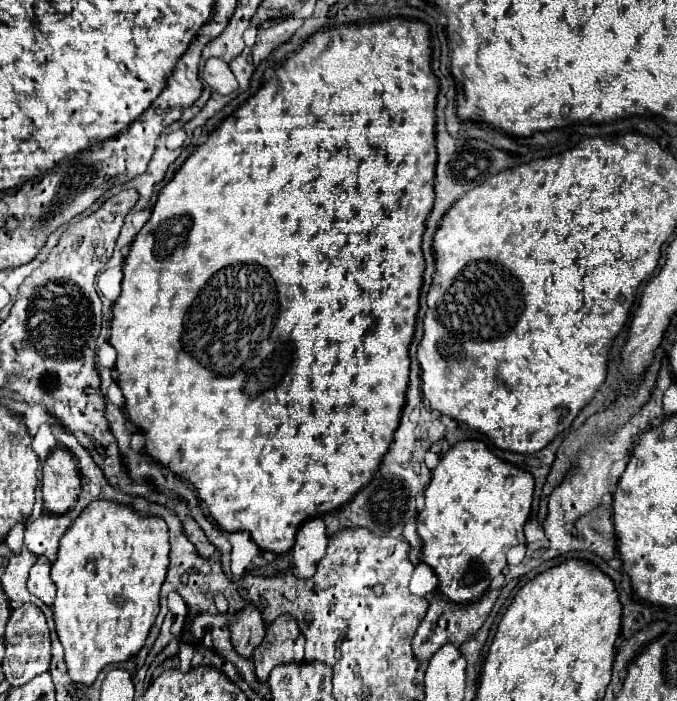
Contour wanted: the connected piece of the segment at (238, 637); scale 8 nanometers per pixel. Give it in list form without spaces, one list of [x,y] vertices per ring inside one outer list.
[[[249,603],[241,611],[231,615],[229,629],[235,651],[249,659],[253,655],[253,649],[257,647],[257,643],[261,643],[265,635],[265,621],[261,611],[253,603]]]

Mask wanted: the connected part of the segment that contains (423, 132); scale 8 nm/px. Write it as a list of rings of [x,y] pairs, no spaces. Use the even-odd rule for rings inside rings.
[[[387,17],[369,23],[343,23],[343,25],[325,25],[315,31],[291,57],[283,61],[283,65],[275,71],[275,85],[263,85],[251,99],[247,99],[237,111],[230,116],[207,137],[203,145],[183,163],[183,167],[175,173],[175,177],[161,189],[159,199],[153,207],[151,219],[145,227],[137,233],[131,251],[123,265],[123,283],[121,295],[113,305],[113,321],[111,321],[111,339],[109,343],[117,351],[115,369],[119,375],[119,387],[125,397],[125,411],[131,423],[135,423],[143,435],[147,437],[145,451],[159,463],[167,465],[173,473],[187,473],[189,483],[195,487],[199,499],[207,505],[211,519],[221,525],[225,531],[247,531],[255,539],[255,543],[273,553],[285,553],[295,543],[295,533],[305,519],[315,515],[327,513],[343,503],[347,503],[365,483],[369,483],[375,471],[385,457],[393,441],[393,433],[399,427],[399,417],[405,405],[405,393],[409,385],[409,343],[415,331],[415,319],[419,311],[419,293],[423,285],[423,271],[425,259],[421,253],[421,237],[425,233],[427,213],[433,207],[433,183],[435,183],[435,167],[437,167],[437,149],[435,149],[435,105],[439,93],[439,81],[431,69],[431,41],[429,41],[429,27],[417,19],[403,19],[403,17]],[[177,237],[185,237],[181,245],[177,245]]]

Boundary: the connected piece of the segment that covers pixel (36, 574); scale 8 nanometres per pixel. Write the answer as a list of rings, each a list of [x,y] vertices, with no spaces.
[[[43,555],[37,557],[29,571],[29,581],[27,587],[31,595],[39,597],[45,605],[51,605],[55,599],[55,583],[51,581],[51,561]]]

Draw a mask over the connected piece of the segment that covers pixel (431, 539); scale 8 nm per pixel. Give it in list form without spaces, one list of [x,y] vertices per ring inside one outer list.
[[[479,439],[457,441],[443,453],[439,465],[431,473],[431,483],[425,489],[425,507],[417,517],[417,531],[423,539],[423,561],[433,567],[439,589],[455,603],[477,601],[507,565],[507,549],[525,543],[523,525],[529,519],[533,503],[533,475],[515,467],[487,449]]]

